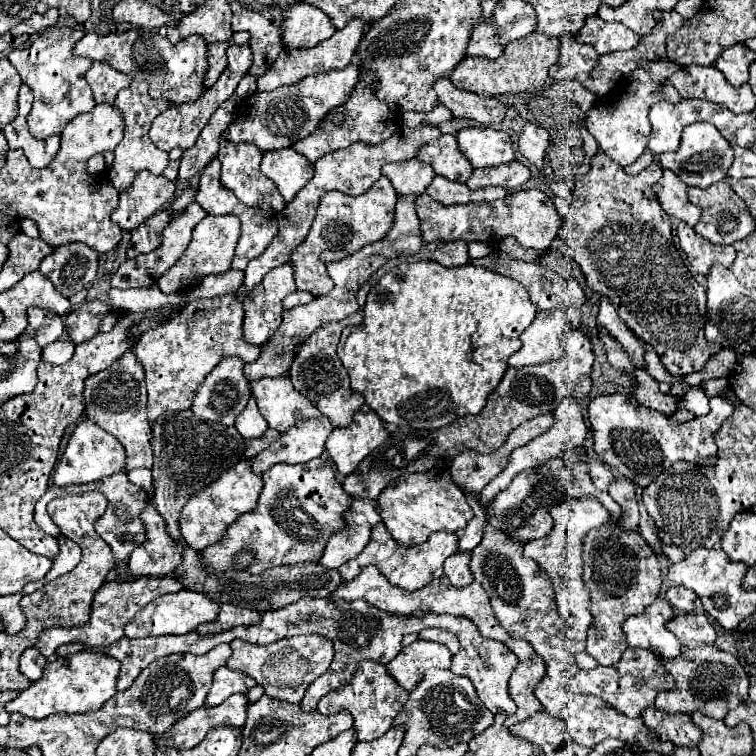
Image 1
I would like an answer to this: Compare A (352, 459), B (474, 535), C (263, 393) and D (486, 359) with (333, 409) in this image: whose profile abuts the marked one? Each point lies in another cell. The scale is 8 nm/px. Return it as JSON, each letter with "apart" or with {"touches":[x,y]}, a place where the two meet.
{"A":{"touches":[349,423]},"B":"apart","C":{"touches":[304,395]},"D":{"touches":[342,362]}}

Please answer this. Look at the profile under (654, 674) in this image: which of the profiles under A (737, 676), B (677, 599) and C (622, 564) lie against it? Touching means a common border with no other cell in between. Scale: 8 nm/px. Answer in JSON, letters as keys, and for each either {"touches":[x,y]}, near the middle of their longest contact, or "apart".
{"A":{"touches":[671,687]},"B":"apart","C":{"touches":[616,662]}}

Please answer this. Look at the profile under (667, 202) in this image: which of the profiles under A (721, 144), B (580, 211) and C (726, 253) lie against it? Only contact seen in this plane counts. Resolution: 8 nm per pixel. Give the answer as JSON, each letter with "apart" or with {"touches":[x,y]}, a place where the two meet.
{"A":{"touches":[677,176]},"B":{"touches":[657,197]},"C":{"touches":[687,223]}}

